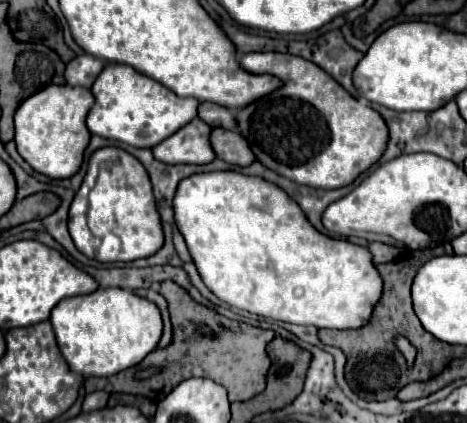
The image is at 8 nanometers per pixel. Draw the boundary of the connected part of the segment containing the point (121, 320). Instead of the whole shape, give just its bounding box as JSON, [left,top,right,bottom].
[49,287,163,381]

